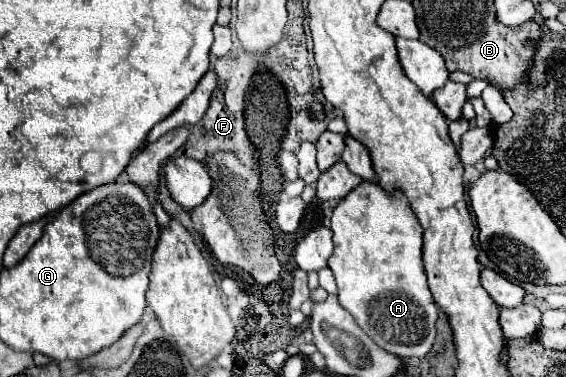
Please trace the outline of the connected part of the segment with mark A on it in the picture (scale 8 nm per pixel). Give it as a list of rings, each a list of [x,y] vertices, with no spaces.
[[[361,182],[355,190],[351,190],[333,210],[331,230],[335,250],[329,258],[329,268],[335,276],[339,288],[341,306],[351,312],[357,324],[379,344],[383,350],[405,358],[423,358],[435,340],[435,320],[439,316],[439,306],[435,304],[427,276],[421,262],[421,224],[415,218],[407,198],[395,190],[387,192],[377,186],[377,182]]]

